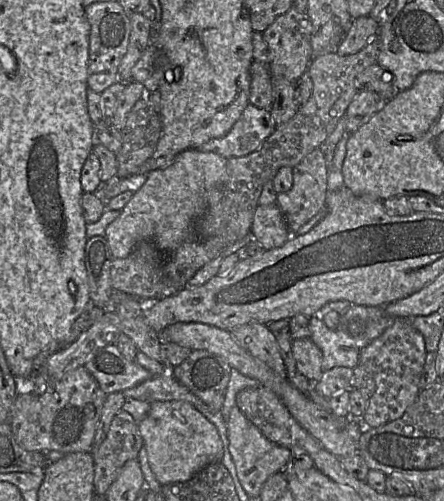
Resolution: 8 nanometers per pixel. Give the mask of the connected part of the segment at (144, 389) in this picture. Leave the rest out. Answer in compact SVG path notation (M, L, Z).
M171 374L153 376L132 388L122 391L125 398L145 402L182 400L191 403L216 427L223 444L223 456L220 462L229 471L232 479L238 479L236 468L229 452L227 427L221 411L212 411L201 399L178 382Z

